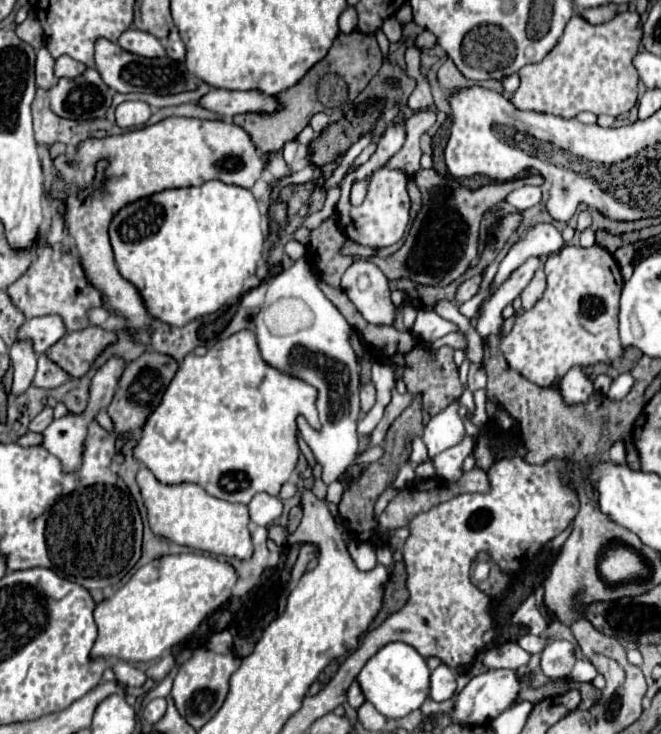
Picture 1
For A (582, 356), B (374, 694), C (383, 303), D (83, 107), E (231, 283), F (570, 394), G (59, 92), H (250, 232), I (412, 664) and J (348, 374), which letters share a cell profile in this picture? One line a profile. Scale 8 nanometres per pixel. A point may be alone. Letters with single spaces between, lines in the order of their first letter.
A
B I
C
D G
E H
F
J

